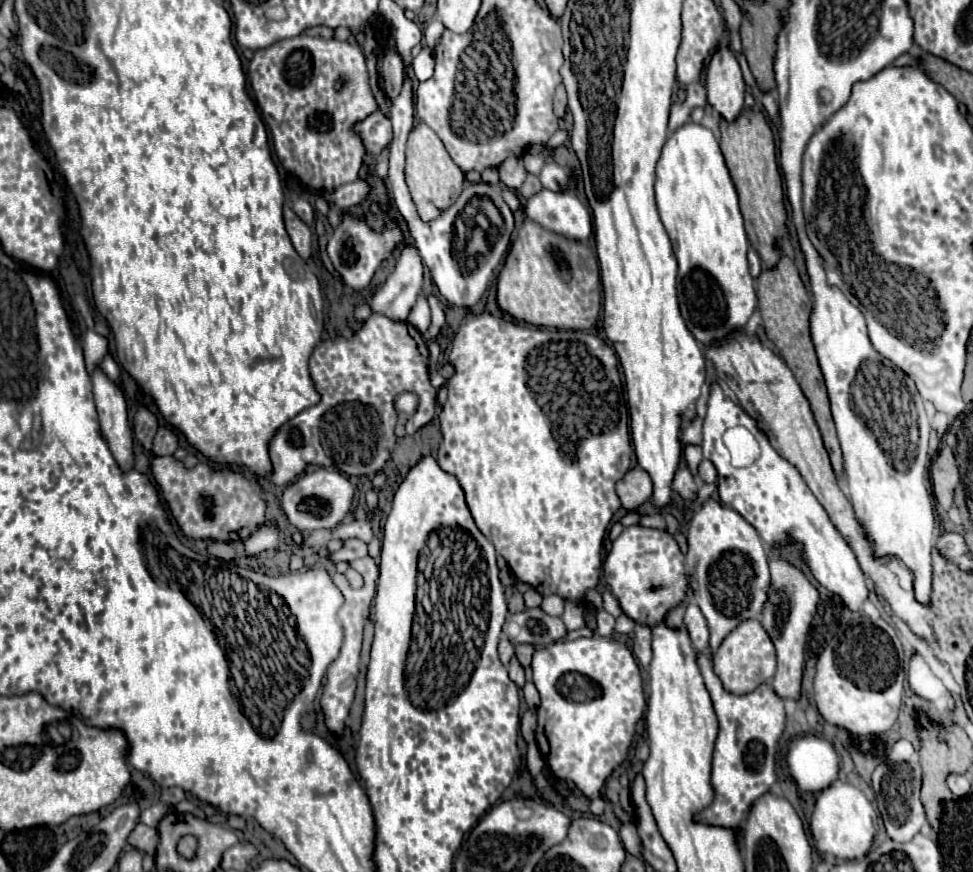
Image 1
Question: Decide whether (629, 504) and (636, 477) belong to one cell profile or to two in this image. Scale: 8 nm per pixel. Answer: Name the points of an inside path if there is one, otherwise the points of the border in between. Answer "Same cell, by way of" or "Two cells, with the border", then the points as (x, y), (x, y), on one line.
Same cell, by way of (634, 491)

